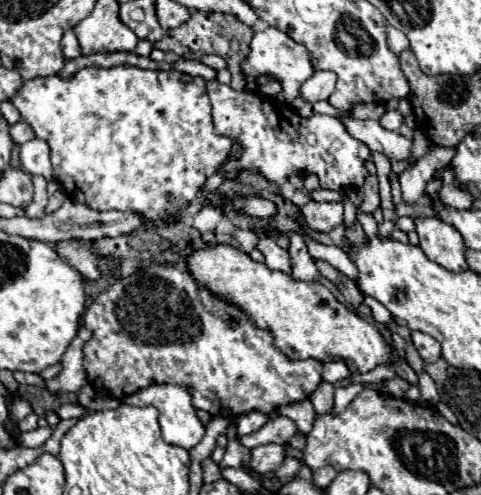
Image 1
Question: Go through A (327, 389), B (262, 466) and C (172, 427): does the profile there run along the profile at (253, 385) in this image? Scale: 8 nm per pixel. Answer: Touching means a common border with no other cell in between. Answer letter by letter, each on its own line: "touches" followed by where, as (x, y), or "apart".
A: touches (315, 389)
B: apart
C: touches (165, 383)

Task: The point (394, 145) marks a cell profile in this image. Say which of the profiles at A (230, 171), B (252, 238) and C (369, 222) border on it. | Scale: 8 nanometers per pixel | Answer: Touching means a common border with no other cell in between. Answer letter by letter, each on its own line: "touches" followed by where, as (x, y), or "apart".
A: touches (353, 136)
B: apart
C: apart

